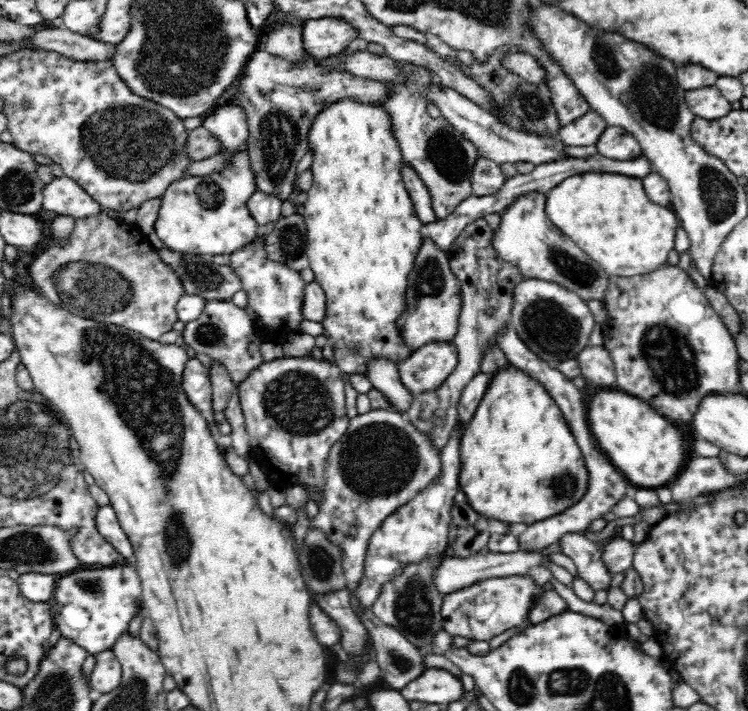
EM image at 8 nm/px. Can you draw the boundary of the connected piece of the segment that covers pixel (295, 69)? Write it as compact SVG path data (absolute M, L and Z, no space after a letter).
M262 48L250 56L239 80L240 91L233 101L246 110L248 157L257 190L284 201L296 193L298 163L310 151L308 130L320 112L345 99L377 104L392 94L388 85L372 78L338 71L324 74L320 66L290 63Z

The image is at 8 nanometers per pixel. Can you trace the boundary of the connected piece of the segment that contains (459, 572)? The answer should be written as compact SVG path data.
M489 550L481 551L468 558L445 557L442 565L437 569L434 575L434 583L438 591L444 596L452 592L460 591L477 584L478 582L489 580L490 578L505 578L505 576L529 575L533 566L546 566L551 561L549 556L542 556L539 553L528 552L510 552L510 554L502 554L502 552L491 552Z

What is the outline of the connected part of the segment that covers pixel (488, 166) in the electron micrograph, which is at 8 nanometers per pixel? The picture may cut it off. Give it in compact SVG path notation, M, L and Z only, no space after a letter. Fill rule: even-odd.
M480 156L473 166L472 194L478 196L496 194L505 180L504 173L497 162Z

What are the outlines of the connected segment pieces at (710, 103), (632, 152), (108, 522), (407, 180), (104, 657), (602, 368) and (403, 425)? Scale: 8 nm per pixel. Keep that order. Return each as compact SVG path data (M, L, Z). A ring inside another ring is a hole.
M714 85L700 90L690 90L685 96L688 109L702 119L720 119L732 112L731 103Z
M607 125L596 142L596 149L602 156L614 160L632 160L643 154L638 140L616 125Z
M108 504L98 507L96 513L98 532L126 559L134 556L132 543L118 522L115 510Z
M404 161L401 166L401 177L407 188L408 194L413 200L420 221L424 224L438 222L434 209L432 209L431 196L428 187L426 187L424 181L418 177L416 171L414 171L412 166L408 165L406 161Z
M104 650L95 655L95 667L89 676L91 688L99 694L116 689L122 680L122 667L113 650Z
M589 344L575 359L591 389L616 388L615 366L608 350Z
M372 409L351 418L347 431L332 444L325 468L323 499L318 504L318 514L310 520L309 526L318 527L340 549L348 591L356 591L363 580L370 536L390 514L412 500L440 474L440 453L428 435L416 429L405 414L388 409Z

